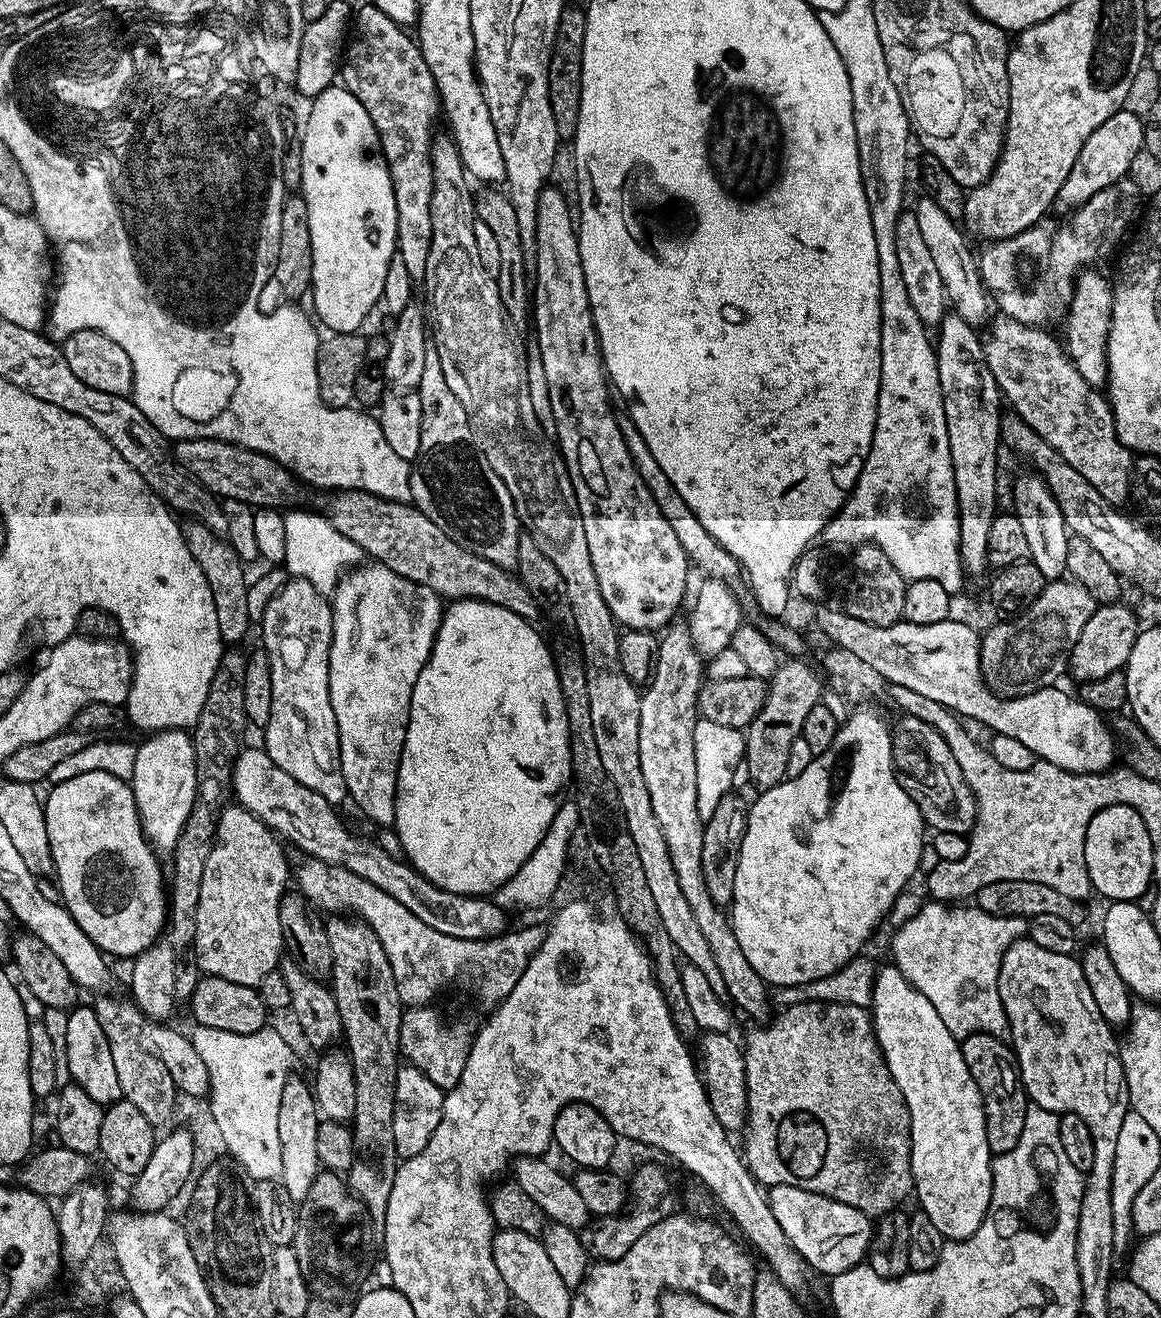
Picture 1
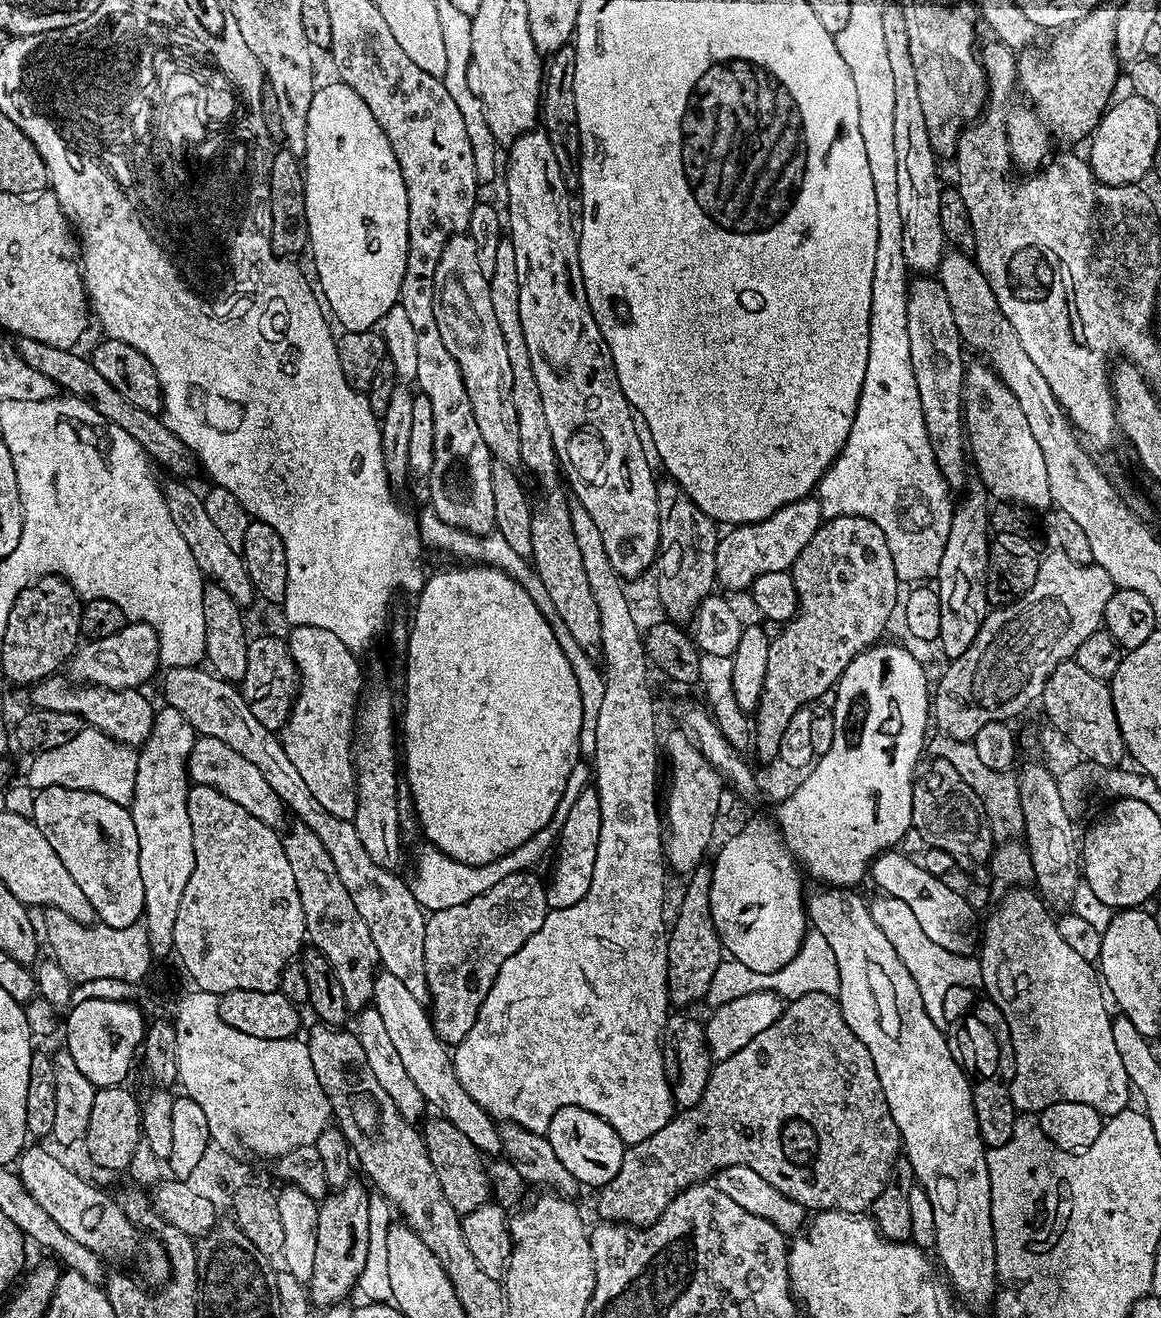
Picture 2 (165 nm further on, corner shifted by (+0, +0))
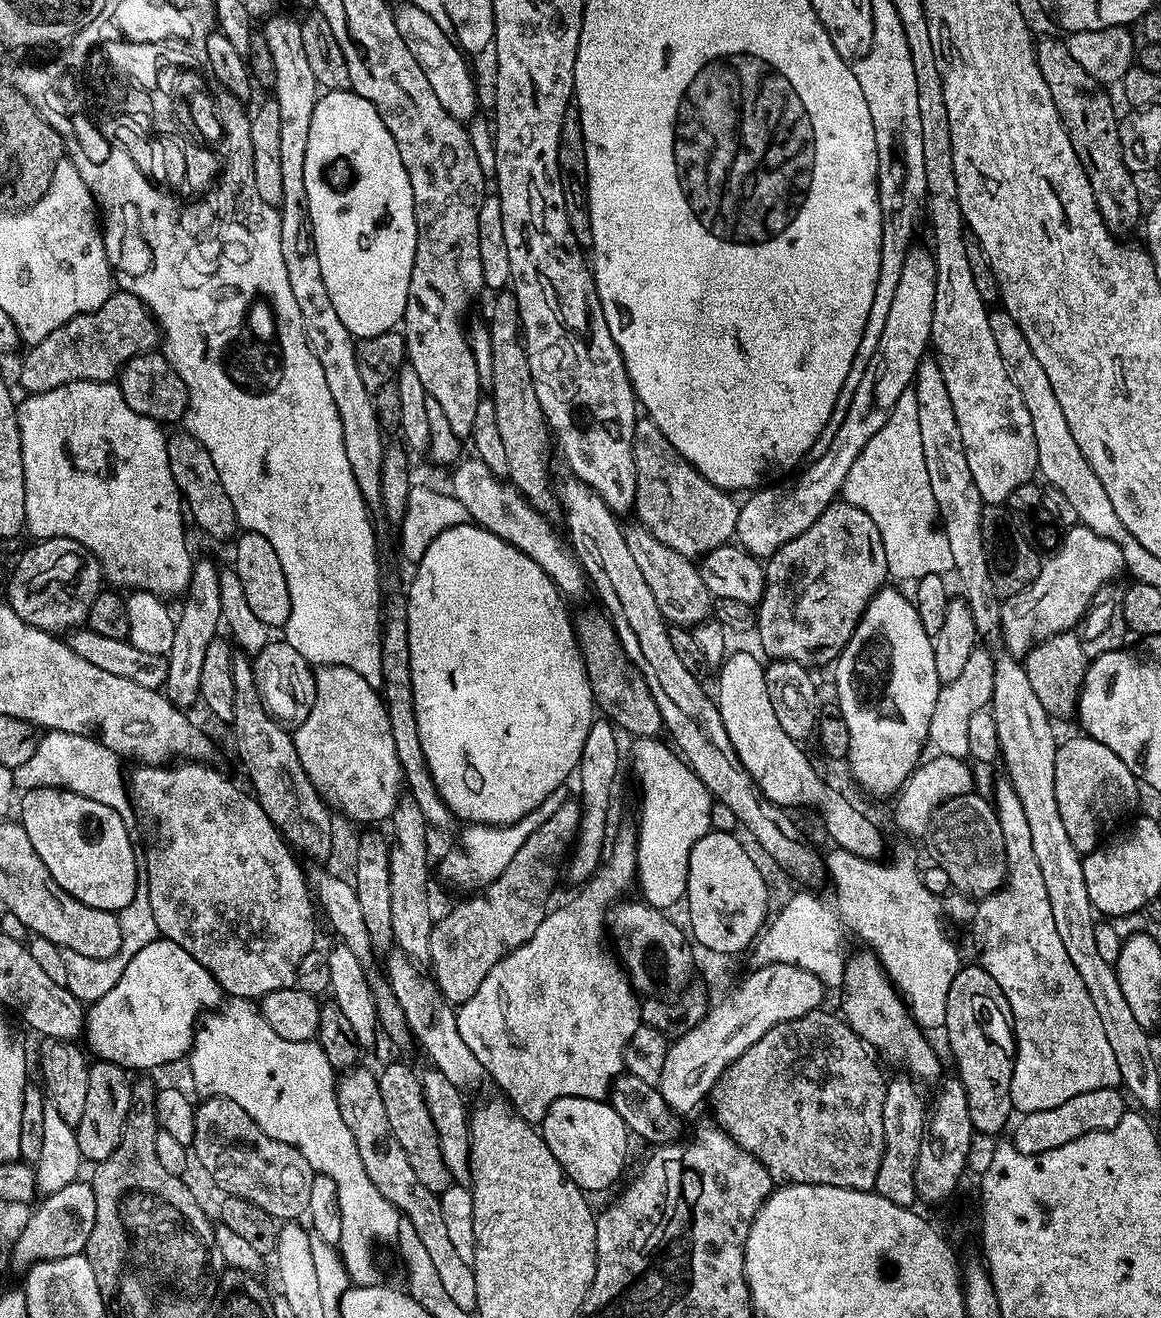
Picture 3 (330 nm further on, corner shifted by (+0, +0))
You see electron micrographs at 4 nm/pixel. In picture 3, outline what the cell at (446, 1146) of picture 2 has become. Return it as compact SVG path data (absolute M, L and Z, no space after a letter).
M394 1062L383 1071L380 1070L377 1080L382 1093L382 1102L386 1107L386 1118L389 1119L391 1132L414 1169L418 1182L430 1190L431 1193L440 1195L453 1183L453 1178L446 1162L443 1160L436 1126L428 1110L423 1094L423 1086L419 1073L406 1064Z

